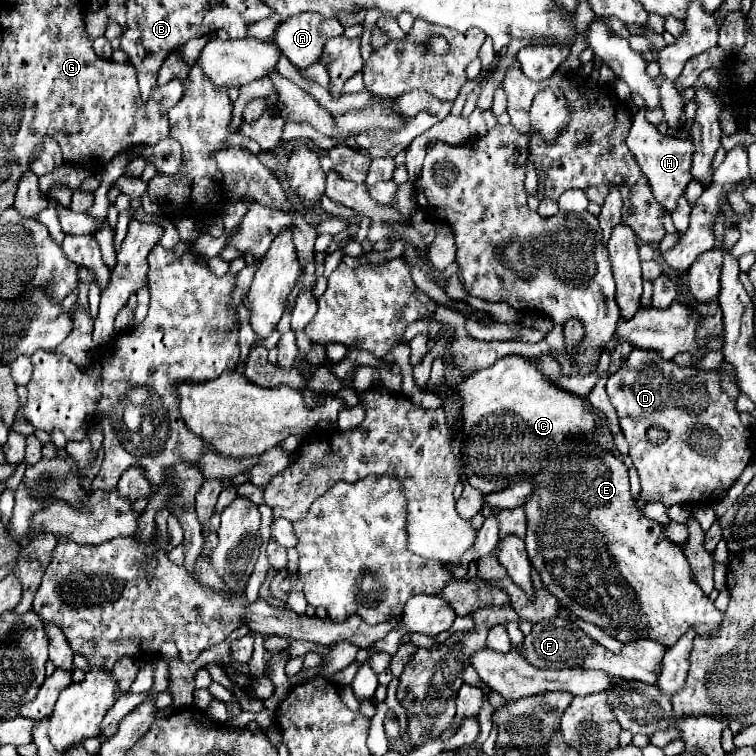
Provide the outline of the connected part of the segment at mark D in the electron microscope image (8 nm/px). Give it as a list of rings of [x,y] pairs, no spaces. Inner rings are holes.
[[[634,349],[626,365],[608,377],[606,393],[620,417],[622,433],[630,445],[628,455],[638,471],[642,499],[660,501],[664,507],[676,503],[692,505],[712,501],[726,493],[742,475],[744,467],[754,457],[754,433],[740,423],[736,403],[720,387],[720,375],[700,367],[680,367],[674,361],[662,359],[652,349]]]

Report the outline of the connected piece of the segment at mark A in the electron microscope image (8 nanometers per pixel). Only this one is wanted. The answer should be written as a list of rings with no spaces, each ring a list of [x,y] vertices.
[[[300,13],[278,25],[274,43],[296,67],[306,69],[320,59],[324,43],[342,33],[344,27],[336,19],[324,19],[318,13]]]

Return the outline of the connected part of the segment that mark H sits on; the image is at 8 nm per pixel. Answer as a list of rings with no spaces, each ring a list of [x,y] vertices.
[[[640,109],[634,117],[632,117],[632,129],[630,135],[626,139],[626,145],[632,153],[632,157],[636,159],[638,167],[642,169],[642,173],[648,177],[648,183],[652,187],[654,199],[666,207],[668,211],[674,211],[678,205],[678,199],[684,195],[688,183],[692,181],[692,155],[694,155],[694,143],[692,141],[682,141],[676,137],[664,137],[658,133],[658,129],[646,121],[644,117],[644,109]]]

